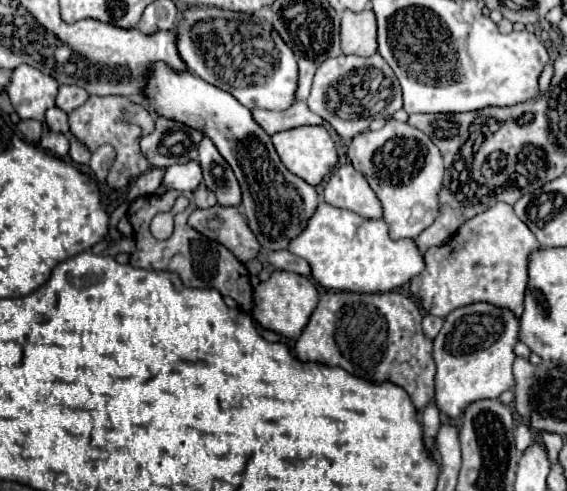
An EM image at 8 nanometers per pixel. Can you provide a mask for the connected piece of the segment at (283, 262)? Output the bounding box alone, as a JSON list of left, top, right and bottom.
[267,249,311,277]

